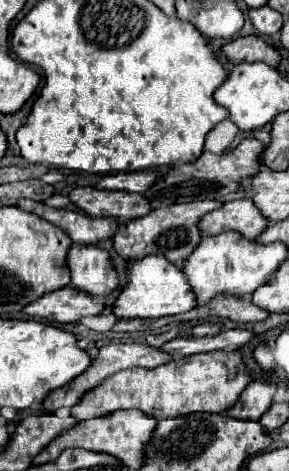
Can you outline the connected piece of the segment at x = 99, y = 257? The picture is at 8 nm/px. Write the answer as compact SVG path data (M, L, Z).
M74 243L68 253L68 267L72 271L72 285L96 299L106 299L120 287L118 271L110 253L96 245Z

